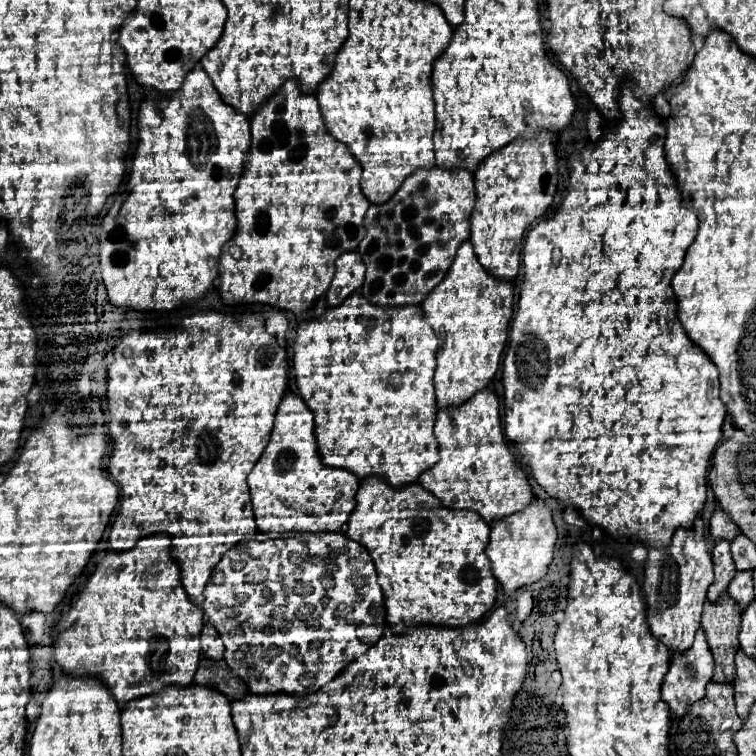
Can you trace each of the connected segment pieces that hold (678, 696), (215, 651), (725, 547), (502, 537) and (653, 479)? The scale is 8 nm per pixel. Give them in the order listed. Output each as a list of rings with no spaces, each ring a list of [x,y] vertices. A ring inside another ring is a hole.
[[[699,629],[691,649],[685,651],[685,653],[675,653],[671,657],[671,667],[669,667],[669,673],[665,677],[665,685],[663,685],[663,691],[661,691],[663,701],[671,707],[671,711],[677,717],[685,717],[687,709],[691,709],[691,705],[695,701],[705,697],[705,687],[711,681],[711,677],[713,677],[713,655],[711,655],[711,651],[707,647],[703,629]]]
[[[201,635],[201,651],[207,659],[213,659],[213,661],[219,661],[223,659],[223,641],[219,639],[219,635]]]
[[[717,541],[713,545],[713,571],[715,571],[715,583],[709,587],[707,599],[709,603],[719,601],[719,597],[727,591],[727,585],[731,581],[731,573],[735,573],[735,563],[729,551],[729,541]]]
[[[533,499],[521,513],[509,515],[491,525],[491,537],[485,555],[489,557],[491,571],[507,597],[545,577],[547,567],[553,561],[555,543],[557,531],[553,525],[553,517],[541,499]]]
[[[623,83],[619,105],[623,119],[619,119],[617,123],[609,123],[599,143],[587,143],[585,149],[575,151],[569,157],[571,181],[561,209],[553,219],[539,221],[525,239],[525,277],[519,291],[515,319],[509,331],[509,349],[503,359],[501,377],[505,389],[505,437],[511,445],[523,451],[517,453],[517,457],[521,457],[519,461],[531,471],[543,491],[555,497],[565,509],[575,509],[587,523],[605,529],[613,537],[635,537],[647,547],[663,547],[671,543],[675,529],[693,527],[695,519],[703,511],[707,499],[707,471],[711,465],[711,455],[721,441],[725,405],[719,399],[719,379],[715,365],[699,347],[695,347],[677,319],[677,299],[671,289],[671,279],[681,267],[685,251],[697,235],[699,221],[691,205],[687,205],[687,201],[681,197],[675,175],[665,161],[665,123],[657,117],[653,107],[645,107],[645,103],[637,101],[631,83]]]

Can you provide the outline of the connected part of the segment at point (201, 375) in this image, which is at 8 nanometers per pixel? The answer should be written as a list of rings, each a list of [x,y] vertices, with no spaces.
[[[203,311],[185,317],[175,331],[127,333],[113,349],[107,381],[109,437],[113,441],[107,471],[121,489],[119,511],[109,531],[110,548],[126,551],[134,548],[141,537],[157,533],[175,537],[171,555],[181,565],[181,583],[189,599],[201,607],[203,589],[223,553],[257,533],[247,475],[267,447],[285,387],[285,349],[265,331],[265,323],[257,313],[231,317]]]

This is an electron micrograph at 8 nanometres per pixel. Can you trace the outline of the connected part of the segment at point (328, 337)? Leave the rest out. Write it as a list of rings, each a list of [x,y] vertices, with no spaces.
[[[353,293],[351,297],[347,297],[347,301],[343,305],[327,309],[323,317],[319,317],[315,321],[305,321],[305,323],[299,325],[297,339],[293,343],[293,373],[295,373],[295,383],[297,383],[299,395],[303,397],[305,405],[315,415],[315,439],[317,439],[317,449],[319,449],[323,465],[337,467],[337,469],[347,469],[353,475],[357,475],[359,479],[381,477],[391,487],[399,489],[399,487],[417,483],[419,475],[423,471],[431,469],[431,465],[435,465],[439,461],[437,439],[433,435],[433,425],[435,425],[435,417],[437,417],[437,403],[435,403],[435,389],[433,389],[437,345],[439,345],[439,341],[437,341],[431,325],[425,321],[423,311],[419,307],[405,305],[405,307],[399,307],[399,309],[389,309],[389,307],[381,309],[381,307],[375,307],[375,305],[367,303],[367,299],[361,293]]]

